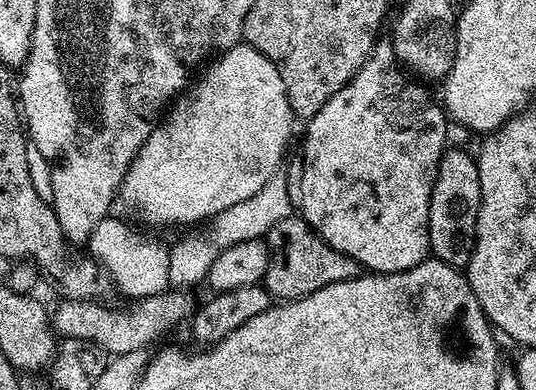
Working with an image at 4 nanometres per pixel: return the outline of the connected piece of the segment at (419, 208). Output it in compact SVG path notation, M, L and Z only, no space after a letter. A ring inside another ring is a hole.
M386 38L379 39L378 43L374 45L374 53L367 58L361 70L343 88L336 90L336 94L332 94L332 98L328 98L328 102L324 102L324 106L320 106L320 110L316 115L309 117L308 123L305 125L306 169L302 172L302 189L299 192L297 189L296 192L297 203L298 200L302 203L300 215L303 220L309 222L312 231L318 236L322 236L324 242L328 242L328 246L332 246L332 250L340 250L340 254L348 254L348 258L352 258L363 269L374 274L412 270L412 266L424 262L431 255L428 210L432 202L432 186L436 182L442 153L448 148L446 143L448 116L443 105L437 99L434 101L421 86L423 87L417 79L407 75L402 65L398 63L398 55L394 52L393 43Z

